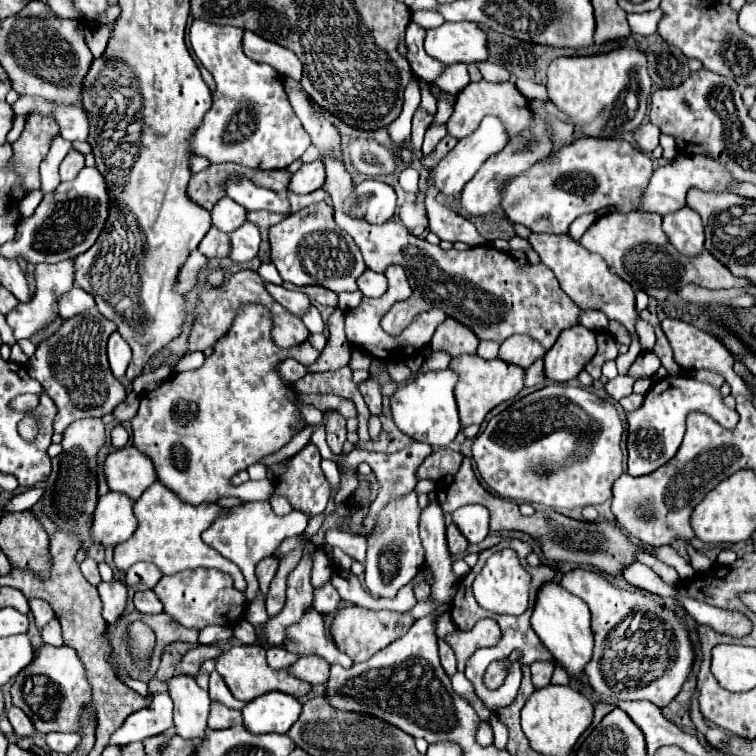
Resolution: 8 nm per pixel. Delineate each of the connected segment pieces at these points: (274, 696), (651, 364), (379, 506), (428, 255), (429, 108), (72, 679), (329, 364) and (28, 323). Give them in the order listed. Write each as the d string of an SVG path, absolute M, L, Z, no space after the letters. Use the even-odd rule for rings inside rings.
M282 692L262 694L242 708L244 726L254 734L286 734L288 728L300 718L300 712L302 702Z
M642 352L638 356L638 360L630 366L630 376L636 378L646 378L646 376L654 376L660 368L660 360L654 352Z
M298 402L298 406L300 406L300 410L302 410L302 414L304 414L304 419L306 421L313 421L313 425L317 425L312 436L311 442L318 448L322 459L331 459L336 463L343 463L346 467L350 468L350 470L354 470L357 472L358 465L361 462L366 462L366 464L370 464L370 468L372 468L372 472L374 472L374 476L376 476L376 480L378 480L378 498L370 504L370 510L368 510L368 514L366 514L366 522L364 522L364 530L366 530L366 538L374 532L374 524L376 524L376 520L378 520L378 514L386 508L386 504L388 502L392 502L392 500L396 500L396 498L402 498L402 496L406 496L406 494L410 494L412 492L412 488L416 486L416 468L422 464L422 460L432 452L432 448L428 446L428 444L422 444L422 442L416 442L416 440L412 440L404 450L400 450L400 452L394 452L394 454L380 454L380 452L366 452L366 450L352 450L350 454L346 455L334 455L329 449L326 441L326 431L325 425L323 425L323 417L324 414L317 410L316 408L304 404L300 404Z
M324 160L326 184L324 190L334 200L336 224L346 230L366 260L372 272L386 272L388 266L400 264L412 286L412 298L398 302L382 318L382 328L398 336L402 328L408 328L414 316L420 312L440 308L446 316L458 320L470 328L478 340L492 340L502 344L514 334L526 334L538 340L544 350L550 350L558 334L580 318L580 306L560 288L554 272L540 264L520 264L508 252L500 252L492 246L476 246L466 252L442 250L440 246L428 244L424 238L412 236L400 222L370 224L362 218L350 216L350 200L354 200L354 182L348 170L338 160Z
M424 82L424 86L420 86L420 92L422 92L420 110L424 110L426 114L436 114L436 100L434 100L434 96L430 96L430 90L426 90L426 82Z
M44 646L34 658L30 668L24 668L12 686L12 702L30 716L34 728L42 734L50 732L76 732L80 734L84 724L82 718L90 704L90 682L86 668L78 658L78 652L70 646Z
M336 310L330 320L328 320L328 344L326 348L322 350L320 358L310 364L310 372L328 372L328 370L338 370L338 368L344 368L348 366L350 362L350 346L346 342L346 336L344 336L344 320L342 320L344 312L342 310Z
M64 260L58 264L40 264L34 270L34 278L36 278L36 292L34 292L34 298L30 300L30 304L20 304L12 312L6 314L6 322L14 330L16 340L30 338L32 334L36 334L40 328L48 326L58 316L58 306L56 306L58 296L62 296L62 292L68 292L72 288L74 264L72 264L72 260Z

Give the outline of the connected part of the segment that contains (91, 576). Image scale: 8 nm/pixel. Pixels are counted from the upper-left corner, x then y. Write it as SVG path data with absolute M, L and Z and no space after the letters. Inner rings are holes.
M86 558L86 560L80 564L80 570L82 570L84 578L86 578L92 586L96 586L96 584L102 582L102 578L100 578L100 574L98 574L98 564L96 564L96 560Z

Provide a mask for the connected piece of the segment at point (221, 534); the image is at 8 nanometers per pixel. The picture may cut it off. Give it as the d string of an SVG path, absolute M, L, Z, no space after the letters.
M246 502L242 506L232 508L226 516L220 516L202 534L202 540L208 546L216 548L222 556L232 560L242 570L242 574L248 582L248 588L246 588L244 596L246 596L246 604L250 604L258 594L258 580L256 580L256 574L254 574L256 564L260 560L264 560L266 556L272 556L274 550L282 544L282 540L292 538L292 536L300 536L306 530L308 520L310 520L310 516L304 514L304 512L298 512L298 510L294 510L290 516L274 516L268 502Z

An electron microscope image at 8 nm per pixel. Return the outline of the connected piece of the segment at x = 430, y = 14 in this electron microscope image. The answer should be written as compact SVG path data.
M416 10L412 14L412 20L422 28L438 28L444 22L444 18L438 10Z

